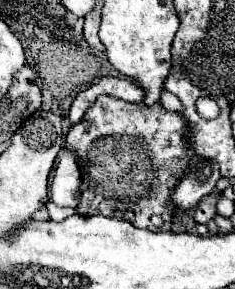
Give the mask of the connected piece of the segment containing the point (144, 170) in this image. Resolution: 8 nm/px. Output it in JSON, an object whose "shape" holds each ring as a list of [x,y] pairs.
{"shape":[[[99,96],[95,104],[85,112],[83,120],[71,126],[67,134],[65,148],[77,156],[81,168],[81,200],[75,208],[81,216],[113,216],[121,220],[129,220],[137,228],[159,230],[155,228],[149,218],[153,214],[163,216],[163,230],[169,232],[175,224],[175,204],[171,200],[173,188],[181,182],[187,166],[191,164],[191,148],[187,136],[187,124],[179,112],[169,112],[161,104],[145,106],[145,104],[131,104],[113,96]]]}

